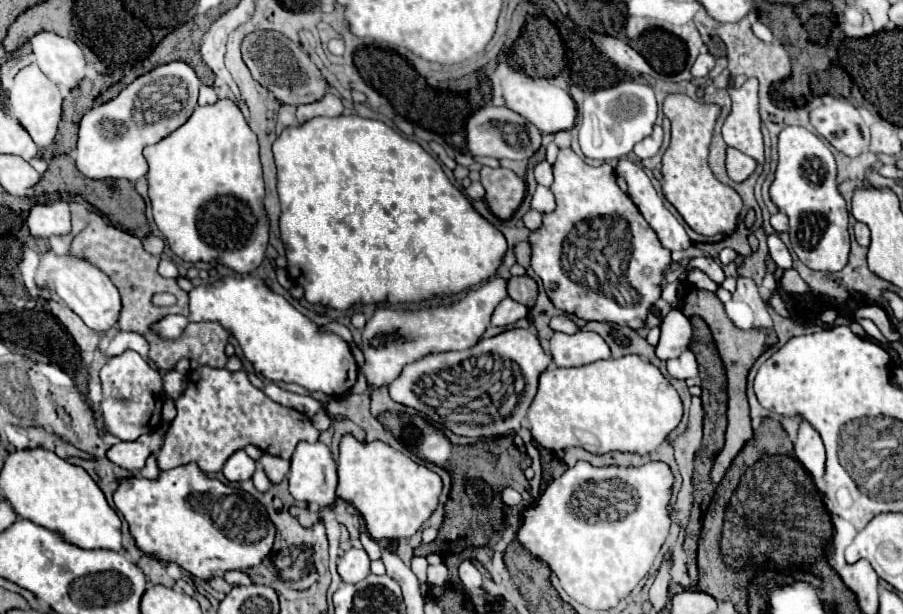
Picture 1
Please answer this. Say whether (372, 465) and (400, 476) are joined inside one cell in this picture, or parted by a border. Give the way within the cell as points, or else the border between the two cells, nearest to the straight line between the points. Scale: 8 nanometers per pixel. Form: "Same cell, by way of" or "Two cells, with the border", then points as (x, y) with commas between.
Same cell, by way of (386, 483)

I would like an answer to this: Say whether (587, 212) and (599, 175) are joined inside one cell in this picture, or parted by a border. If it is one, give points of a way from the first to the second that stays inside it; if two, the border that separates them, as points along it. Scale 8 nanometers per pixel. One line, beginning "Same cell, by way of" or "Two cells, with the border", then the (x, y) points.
Same cell, by way of (595, 193)

